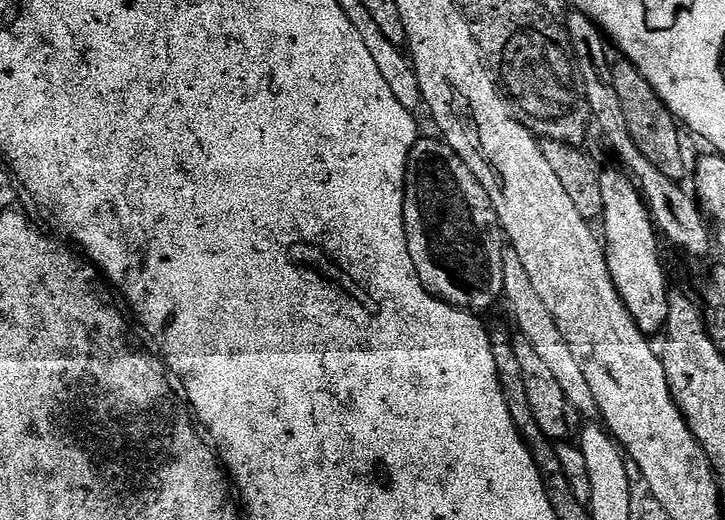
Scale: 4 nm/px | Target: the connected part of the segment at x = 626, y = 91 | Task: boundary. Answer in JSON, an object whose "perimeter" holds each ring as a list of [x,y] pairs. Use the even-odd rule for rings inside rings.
{"perimeter":[[[620,58],[617,61],[612,64],[614,91],[618,93],[618,99],[624,117],[626,117],[630,135],[634,138],[634,142],[638,144],[638,150],[642,150],[642,154],[646,154],[646,158],[666,178],[677,182],[683,181],[684,148],[680,145],[681,129],[678,127],[676,117],[662,102],[662,98],[658,98],[654,86],[650,86],[650,82],[646,82],[646,78],[642,78],[642,74],[629,60]]]}

